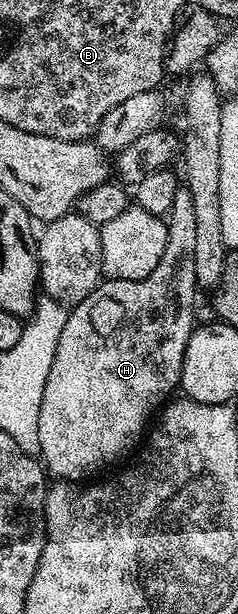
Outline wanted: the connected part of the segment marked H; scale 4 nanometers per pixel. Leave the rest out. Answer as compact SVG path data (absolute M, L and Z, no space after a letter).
M180 189L177 197L173 197L165 222L167 244L157 267L147 277L143 280L108 278L67 312L65 329L61 329L61 337L57 340L53 369L49 369L49 381L45 381L45 393L41 393L41 413L37 417L41 462L56 480L86 480L94 476L91 474L98 467L121 458L138 441L143 426L145 431L152 416L164 406L166 395L179 387L185 345L189 345L191 332L197 326L197 265L193 261L197 220L193 213L193 197L186 189Z

